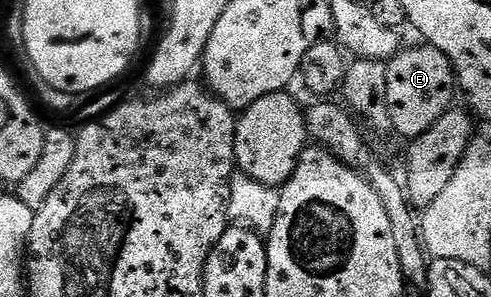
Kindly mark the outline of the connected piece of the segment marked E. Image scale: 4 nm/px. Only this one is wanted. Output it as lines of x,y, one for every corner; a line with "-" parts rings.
421,44
403,49
391,58
386,71
388,72
388,116
393,133
403,134
406,140
418,138
440,116
451,109
456,91
456,73
454,64
435,46

